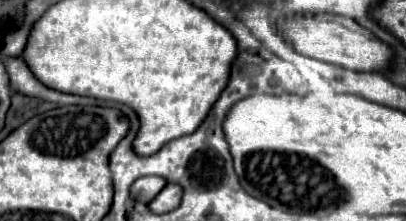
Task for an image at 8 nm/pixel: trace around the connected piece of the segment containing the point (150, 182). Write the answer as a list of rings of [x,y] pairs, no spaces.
[[[142,177],[130,187],[130,197],[140,203],[150,203],[162,189],[166,181],[162,177]]]

